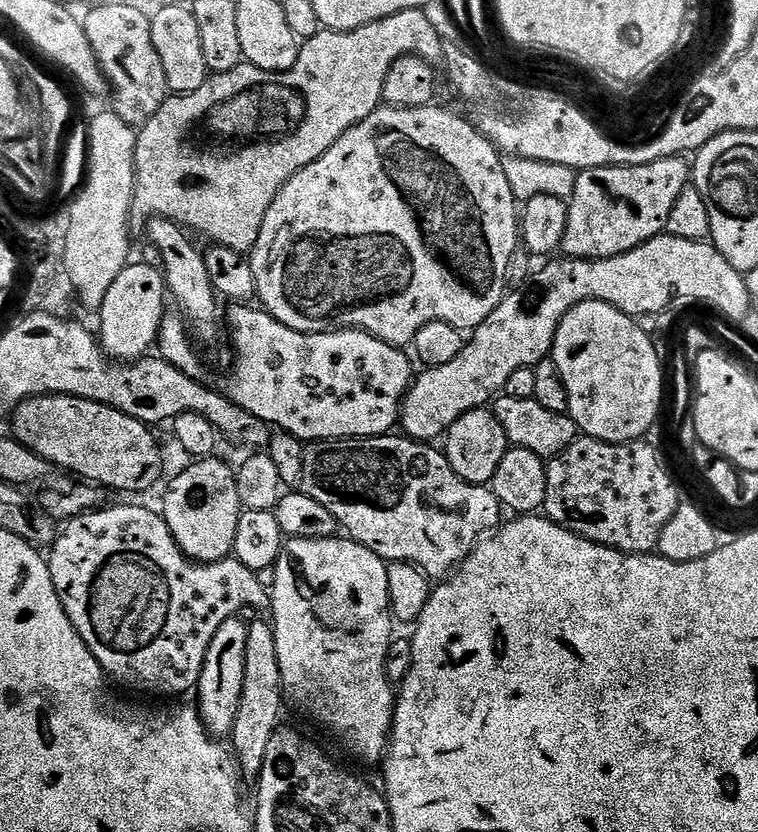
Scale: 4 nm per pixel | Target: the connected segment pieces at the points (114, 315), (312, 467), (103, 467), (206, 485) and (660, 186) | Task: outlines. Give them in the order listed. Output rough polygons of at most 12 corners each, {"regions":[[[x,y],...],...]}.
{"regions":[[[129,263],[98,309],[100,347],[149,355],[166,315],[161,269]],[[403,434],[311,441],[298,488],[385,562],[447,577],[491,487]],[[31,396],[11,435],[116,492],[160,480],[151,427],[77,396]],[[196,458],[168,484],[162,515],[189,560],[232,556],[236,473]],[[684,156],[577,171],[565,257],[605,260],[661,235]]]}

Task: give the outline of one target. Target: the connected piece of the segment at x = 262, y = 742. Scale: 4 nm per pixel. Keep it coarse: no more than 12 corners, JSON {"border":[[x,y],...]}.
{"border":[[251,621],[230,747],[259,777],[286,704],[276,629]]}

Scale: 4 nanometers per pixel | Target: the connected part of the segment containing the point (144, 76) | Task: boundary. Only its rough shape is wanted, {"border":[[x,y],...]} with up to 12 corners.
{"border":[[100,4],[84,33],[122,122],[168,99],[152,17]]}

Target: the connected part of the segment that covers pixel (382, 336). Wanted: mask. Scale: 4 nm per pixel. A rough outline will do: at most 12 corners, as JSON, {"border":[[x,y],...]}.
{"border":[[435,103],[377,106],[270,202],[295,332],[411,345],[503,302],[518,201]]}

